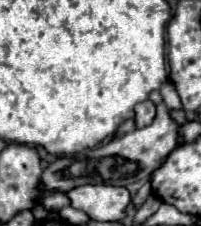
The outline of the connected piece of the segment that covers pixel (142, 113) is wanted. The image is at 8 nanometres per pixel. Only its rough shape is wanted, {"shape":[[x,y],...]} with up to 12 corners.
{"shape":[[150,100],[140,102],[136,110],[136,128],[150,124],[156,106]]}

